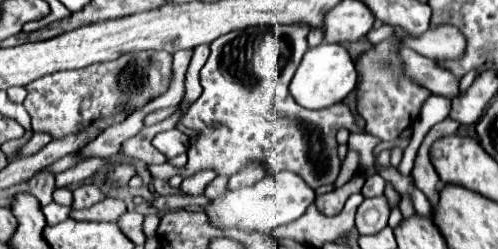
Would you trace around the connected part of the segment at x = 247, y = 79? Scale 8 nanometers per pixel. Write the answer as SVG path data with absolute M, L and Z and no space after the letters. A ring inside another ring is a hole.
M287 24L287 26L255 26L255 28L245 28L245 30L235 30L229 34L219 36L217 40L211 42L211 54L201 68L201 86L203 94L201 98L191 104L187 114L181 118L181 124L197 130L199 136L191 142L189 148L189 160L185 168L175 168L171 164L159 164L153 166L149 164L147 170L155 178L171 178L175 174L191 176L201 168L215 168L217 174L233 176L239 172L247 160L261 160L265 168L271 172L281 172L281 170L291 170L299 174L311 188L319 188L321 184L333 182L333 178L339 174L341 162L337 158L337 140L335 134L339 128L347 128L351 133L367 132L365 128L360 128L355 122L354 115L351 114L349 106L339 102L323 110L307 110L299 106L293 96L289 94L289 82L293 76L293 70L297 70L303 54L309 50L307 46L307 34L309 26L307 24Z

